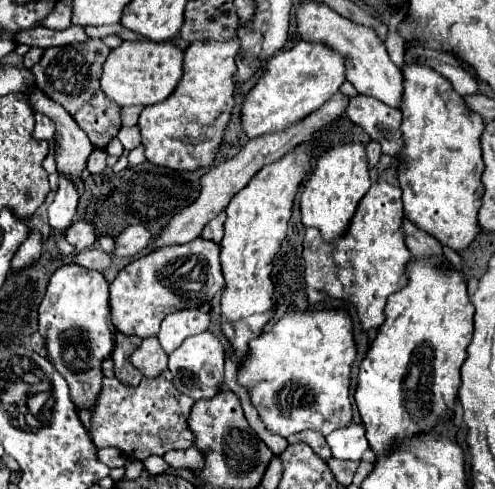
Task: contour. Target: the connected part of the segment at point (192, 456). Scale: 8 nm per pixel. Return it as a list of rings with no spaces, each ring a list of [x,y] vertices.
[[[189,447],[189,449],[169,451],[169,453],[163,455],[163,459],[165,459],[165,463],[169,467],[175,467],[175,469],[179,469],[179,467],[195,469],[199,465],[199,461],[201,461],[201,455],[199,455],[199,451],[195,447]]]

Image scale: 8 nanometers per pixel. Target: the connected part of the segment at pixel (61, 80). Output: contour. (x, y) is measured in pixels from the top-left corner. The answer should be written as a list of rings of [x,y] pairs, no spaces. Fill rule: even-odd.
[[[89,39],[85,43],[73,43],[65,47],[49,47],[43,53],[41,61],[31,69],[35,77],[35,85],[47,97],[51,97],[71,113],[71,117],[87,133],[95,149],[105,149],[121,129],[121,115],[119,115],[121,109],[117,105],[109,105],[109,101],[105,101],[99,87],[101,67],[109,51],[111,49],[101,39]]]

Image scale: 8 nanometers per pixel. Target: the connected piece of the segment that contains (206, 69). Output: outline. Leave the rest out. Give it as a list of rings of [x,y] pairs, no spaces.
[[[239,37],[229,41],[193,41],[183,49],[183,77],[175,91],[161,103],[149,105],[139,117],[141,143],[145,157],[151,163],[177,171],[193,171],[213,163],[215,151],[221,143],[223,129],[233,109],[235,93],[235,55],[239,51]]]

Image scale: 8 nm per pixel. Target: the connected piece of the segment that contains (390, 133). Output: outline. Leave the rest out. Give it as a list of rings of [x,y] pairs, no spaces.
[[[355,95],[349,97],[349,105],[345,109],[345,115],[361,125],[373,141],[377,141],[383,149],[383,153],[399,157],[401,151],[401,111],[393,109],[373,97],[367,95]]]

